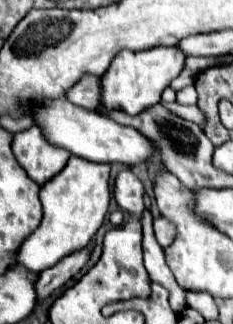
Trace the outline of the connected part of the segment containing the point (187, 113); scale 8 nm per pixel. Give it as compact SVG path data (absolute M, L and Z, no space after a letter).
M161 101L162 105L165 105L171 113L175 113L175 115L179 115L179 117L183 117L183 119L187 119L187 121L191 121L191 123L197 123L197 125L205 125L205 121L207 121L207 117L205 117L205 113L197 107L197 105L189 105L189 107L185 107L185 105L179 105L179 103L168 103Z

